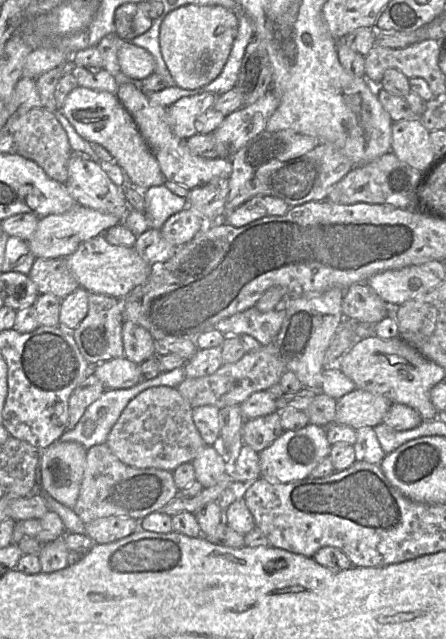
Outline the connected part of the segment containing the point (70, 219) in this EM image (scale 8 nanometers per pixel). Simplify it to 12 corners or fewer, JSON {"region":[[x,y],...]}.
{"region":[[75,204],[40,217],[27,243],[36,258],[68,257],[121,223]]}

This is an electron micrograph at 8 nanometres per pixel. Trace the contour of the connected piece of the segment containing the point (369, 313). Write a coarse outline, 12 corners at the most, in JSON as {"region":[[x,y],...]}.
{"region":[[366,283],[344,292],[344,319],[376,325],[393,309]]}

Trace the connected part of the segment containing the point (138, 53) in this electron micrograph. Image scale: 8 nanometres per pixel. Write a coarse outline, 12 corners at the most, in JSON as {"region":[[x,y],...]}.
{"region":[[128,40],[119,41],[121,73],[143,80],[155,72],[154,57]]}

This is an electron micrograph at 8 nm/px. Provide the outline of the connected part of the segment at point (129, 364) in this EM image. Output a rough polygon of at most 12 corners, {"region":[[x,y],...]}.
{"region":[[125,356],[92,366],[106,389],[144,381],[139,365]]}

